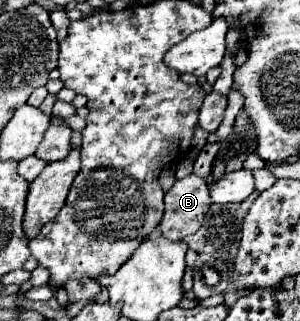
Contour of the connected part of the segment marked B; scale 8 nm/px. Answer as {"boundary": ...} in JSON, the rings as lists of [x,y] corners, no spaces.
{"boundary":[[[191,174],[191,176],[177,180],[173,184],[173,188],[169,192],[165,192],[165,216],[161,220],[161,234],[169,240],[183,240],[183,238],[195,234],[201,228],[205,216],[209,214],[209,208],[211,208],[209,186],[203,178]]]}

